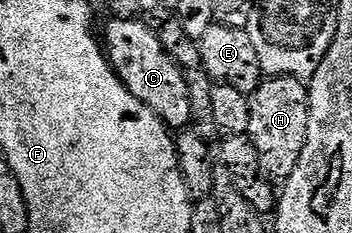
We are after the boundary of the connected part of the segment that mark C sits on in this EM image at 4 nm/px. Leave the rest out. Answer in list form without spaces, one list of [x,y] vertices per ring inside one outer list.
[[[145,20],[110,21],[106,25],[104,54],[122,86],[140,103],[144,103],[162,120],[162,124],[174,131],[187,128],[192,102],[186,87],[186,77],[178,64],[166,53],[157,32]]]

